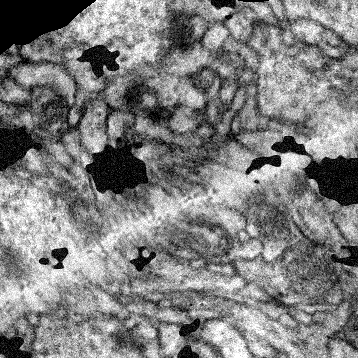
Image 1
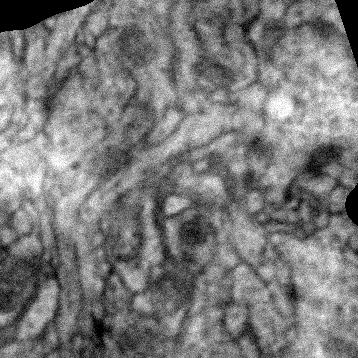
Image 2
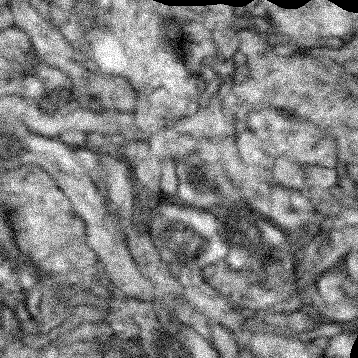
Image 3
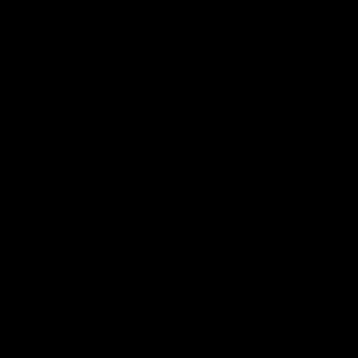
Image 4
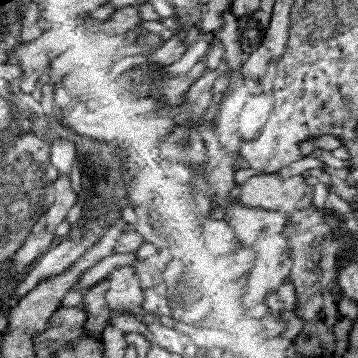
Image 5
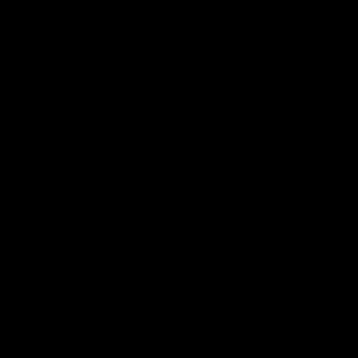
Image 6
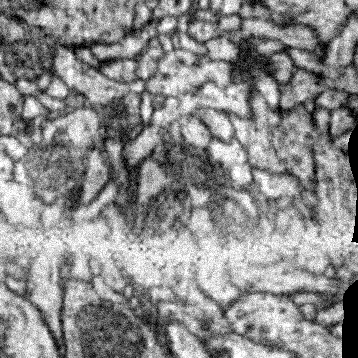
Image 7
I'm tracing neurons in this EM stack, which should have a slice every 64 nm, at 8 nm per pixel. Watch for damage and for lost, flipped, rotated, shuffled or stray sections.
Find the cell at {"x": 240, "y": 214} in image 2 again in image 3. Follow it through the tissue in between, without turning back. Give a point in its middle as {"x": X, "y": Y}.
{"x": 209, "y": 121}

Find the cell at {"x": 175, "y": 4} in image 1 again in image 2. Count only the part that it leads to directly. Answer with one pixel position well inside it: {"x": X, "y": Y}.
{"x": 348, "y": 159}

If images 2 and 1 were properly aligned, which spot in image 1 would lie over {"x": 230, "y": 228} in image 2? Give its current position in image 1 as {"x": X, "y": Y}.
{"x": 204, "y": 168}

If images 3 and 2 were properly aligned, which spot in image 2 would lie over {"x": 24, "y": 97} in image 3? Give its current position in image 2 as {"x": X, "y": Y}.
{"x": 200, "y": 45}

